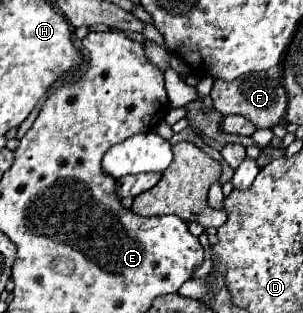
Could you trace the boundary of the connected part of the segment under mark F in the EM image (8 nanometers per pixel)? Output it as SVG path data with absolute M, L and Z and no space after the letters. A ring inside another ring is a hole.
M252 73L252 75L242 75L240 79L234 81L222 81L222 85L214 85L210 91L210 97L214 101L216 111L220 111L224 117L226 115L242 115L248 121L252 121L258 129L262 127L272 127L276 125L284 113L286 113L286 89L278 79L268 77L266 73Z

